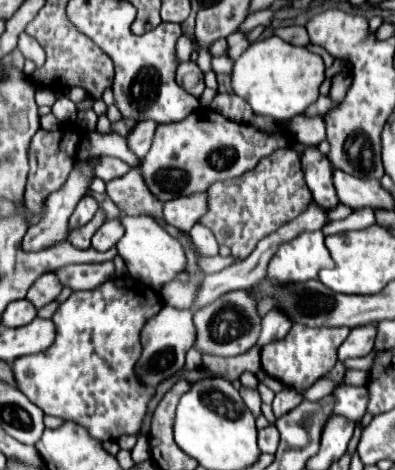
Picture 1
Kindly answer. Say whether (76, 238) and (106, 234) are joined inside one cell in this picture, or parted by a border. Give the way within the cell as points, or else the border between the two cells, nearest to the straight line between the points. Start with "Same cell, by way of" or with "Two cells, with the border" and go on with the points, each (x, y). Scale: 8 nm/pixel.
Two cells, with the border (91, 247), (92, 236), (94, 236), (96, 230), (98, 230), (98, 228), (100, 228), (100, 226), (102, 226), (102, 224), (104, 224), (105, 222)

